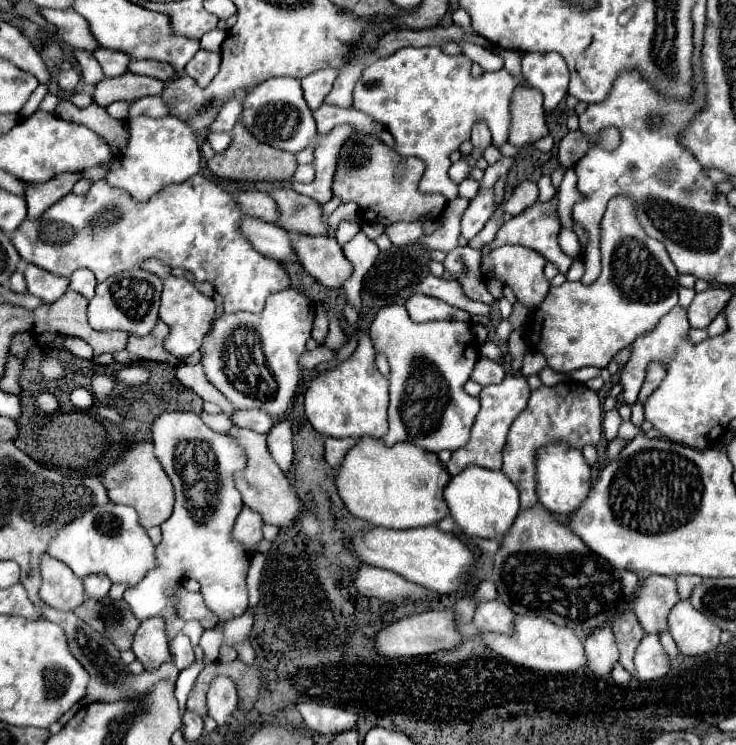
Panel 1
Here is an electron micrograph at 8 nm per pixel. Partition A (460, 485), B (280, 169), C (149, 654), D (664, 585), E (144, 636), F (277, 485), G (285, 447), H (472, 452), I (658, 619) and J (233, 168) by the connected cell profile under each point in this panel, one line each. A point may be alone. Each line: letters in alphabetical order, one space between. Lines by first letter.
A
B J
C E
D I
F
G
H

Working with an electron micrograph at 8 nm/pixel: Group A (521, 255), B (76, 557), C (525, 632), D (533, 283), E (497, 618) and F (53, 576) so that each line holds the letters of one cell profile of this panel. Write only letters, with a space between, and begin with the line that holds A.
A D
B
C
E
F

